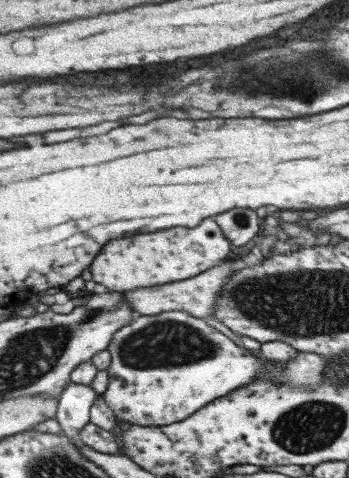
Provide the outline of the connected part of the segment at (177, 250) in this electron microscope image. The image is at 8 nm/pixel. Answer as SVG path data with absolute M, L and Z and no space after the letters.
M206 219L194 229L166 229L126 237L126 241L108 241L92 261L90 269L92 279L96 283L104 283L110 291L130 291L196 277L198 273L226 261L228 253L230 242L212 219Z

